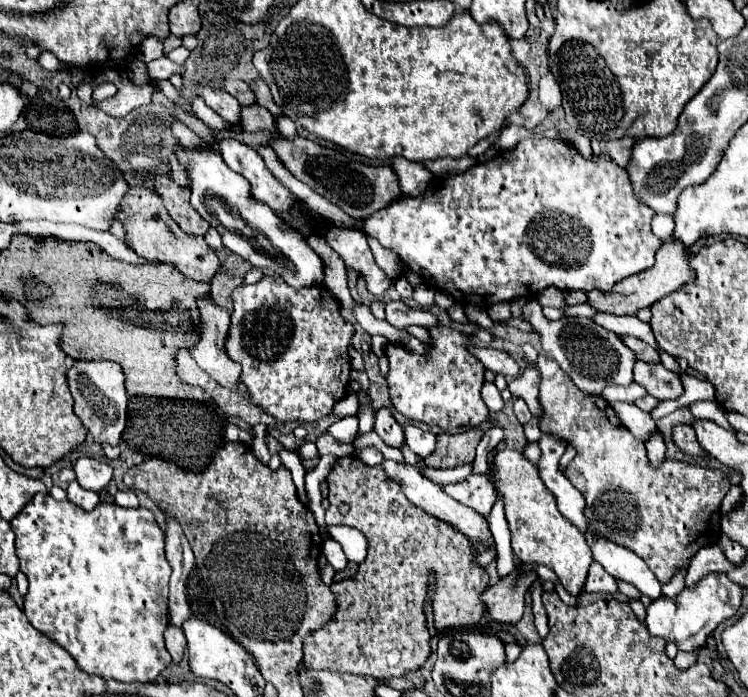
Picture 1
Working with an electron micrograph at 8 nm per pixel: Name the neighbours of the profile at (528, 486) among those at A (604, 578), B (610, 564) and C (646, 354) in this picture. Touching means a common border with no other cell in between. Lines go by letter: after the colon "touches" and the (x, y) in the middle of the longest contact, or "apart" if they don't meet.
A: touches (586, 576)
B: touches (591, 553)
C: apart

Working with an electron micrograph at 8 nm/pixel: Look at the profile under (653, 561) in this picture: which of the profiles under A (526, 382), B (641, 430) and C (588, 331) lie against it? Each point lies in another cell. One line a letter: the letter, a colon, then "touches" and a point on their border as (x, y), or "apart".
A: touches (538, 391)
B: touches (624, 424)
C: touches (564, 372)

